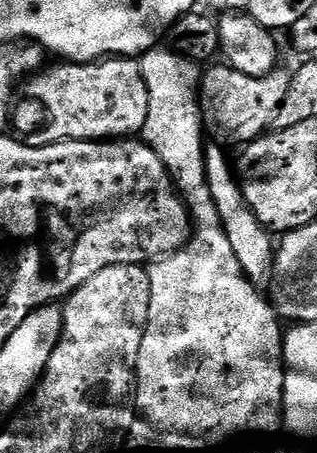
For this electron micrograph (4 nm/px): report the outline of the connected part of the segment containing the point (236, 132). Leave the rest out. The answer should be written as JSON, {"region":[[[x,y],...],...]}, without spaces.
{"region":[[[230,65],[215,66],[208,66],[201,75],[199,108],[203,114],[203,126],[210,134],[212,131],[217,138],[224,139],[219,140],[224,144],[252,143],[274,124],[285,101],[285,93],[289,93],[292,72],[276,69],[269,75],[250,75]]]}

